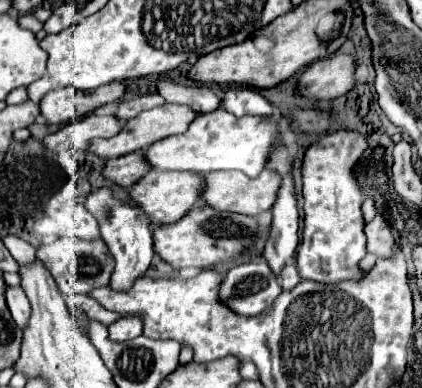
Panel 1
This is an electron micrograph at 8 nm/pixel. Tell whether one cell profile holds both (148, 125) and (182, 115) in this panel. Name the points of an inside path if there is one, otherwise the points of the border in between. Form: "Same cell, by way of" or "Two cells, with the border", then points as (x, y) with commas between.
Same cell, by way of (163, 119)

